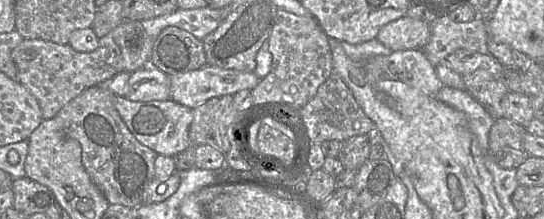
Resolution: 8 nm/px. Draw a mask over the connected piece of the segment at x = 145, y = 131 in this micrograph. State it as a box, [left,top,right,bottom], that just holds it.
[114,96,193,157]

